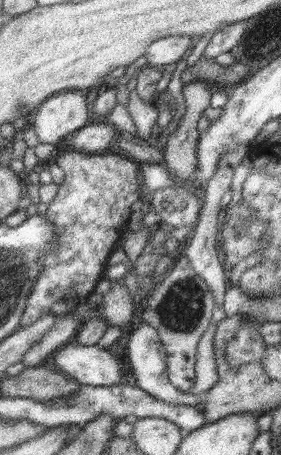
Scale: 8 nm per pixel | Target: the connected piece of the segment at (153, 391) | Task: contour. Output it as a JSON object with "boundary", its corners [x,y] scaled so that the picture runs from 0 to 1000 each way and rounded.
{"boundary":[[[505,710],[477,730],[463,734],[448,758],[456,800],[463,802],[466,822],[480,831],[480,848],[520,862],[527,870],[555,875],[555,879],[584,886],[626,886],[637,890],[676,890],[712,901],[715,881],[726,877],[726,864],[676,866],[648,862],[616,851],[594,829],[591,811],[591,776],[587,765],[569,752],[559,727]]]}

